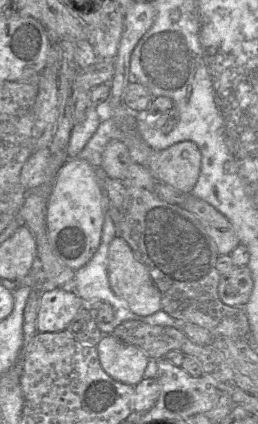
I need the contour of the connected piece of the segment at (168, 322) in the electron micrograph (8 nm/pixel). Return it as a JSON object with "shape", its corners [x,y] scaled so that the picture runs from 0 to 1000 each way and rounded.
{"shape":[[[415,462],[399,467],[399,486],[403,486],[403,526],[395,535],[395,552],[384,583],[360,606],[314,632],[291,639],[287,660],[279,667],[279,679],[291,689],[322,705],[322,708],[395,708],[426,715],[446,731],[446,748],[430,759],[376,759],[376,769],[384,778],[399,788],[430,788],[450,769],[469,764],[492,755],[539,755],[554,757],[581,767],[624,767],[624,769],[663,769],[674,774],[690,774],[690,764],[698,757],[690,752],[671,750],[651,738],[632,733],[628,729],[570,745],[550,745],[523,741],[500,724],[500,717],[481,705],[461,703],[453,696],[442,693],[434,686],[422,658],[419,658],[419,634],[415,634],[415,601],[419,601],[419,585],[422,575],[442,559],[450,559],[450,540],[446,528],[426,507],[419,505],[419,479],[415,479]]]}

